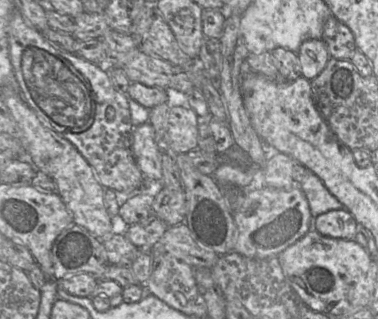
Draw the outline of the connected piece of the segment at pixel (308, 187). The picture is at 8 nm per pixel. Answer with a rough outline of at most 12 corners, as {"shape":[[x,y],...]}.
{"shape":[[309,171],[299,185],[313,218],[344,205]]}

